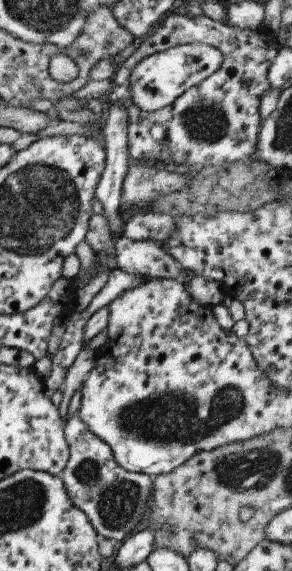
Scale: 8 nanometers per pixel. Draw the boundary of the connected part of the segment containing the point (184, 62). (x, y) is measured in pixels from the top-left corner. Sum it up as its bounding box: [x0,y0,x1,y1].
[130,43,222,111]

